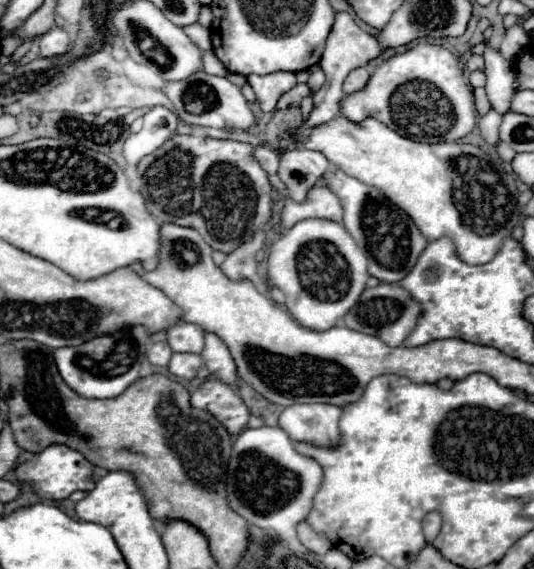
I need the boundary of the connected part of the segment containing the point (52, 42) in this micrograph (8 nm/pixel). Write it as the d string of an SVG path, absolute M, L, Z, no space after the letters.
M53 27L51 31L47 31L39 41L41 45L41 57L53 57L53 55L61 55L69 49L69 31L63 27Z

